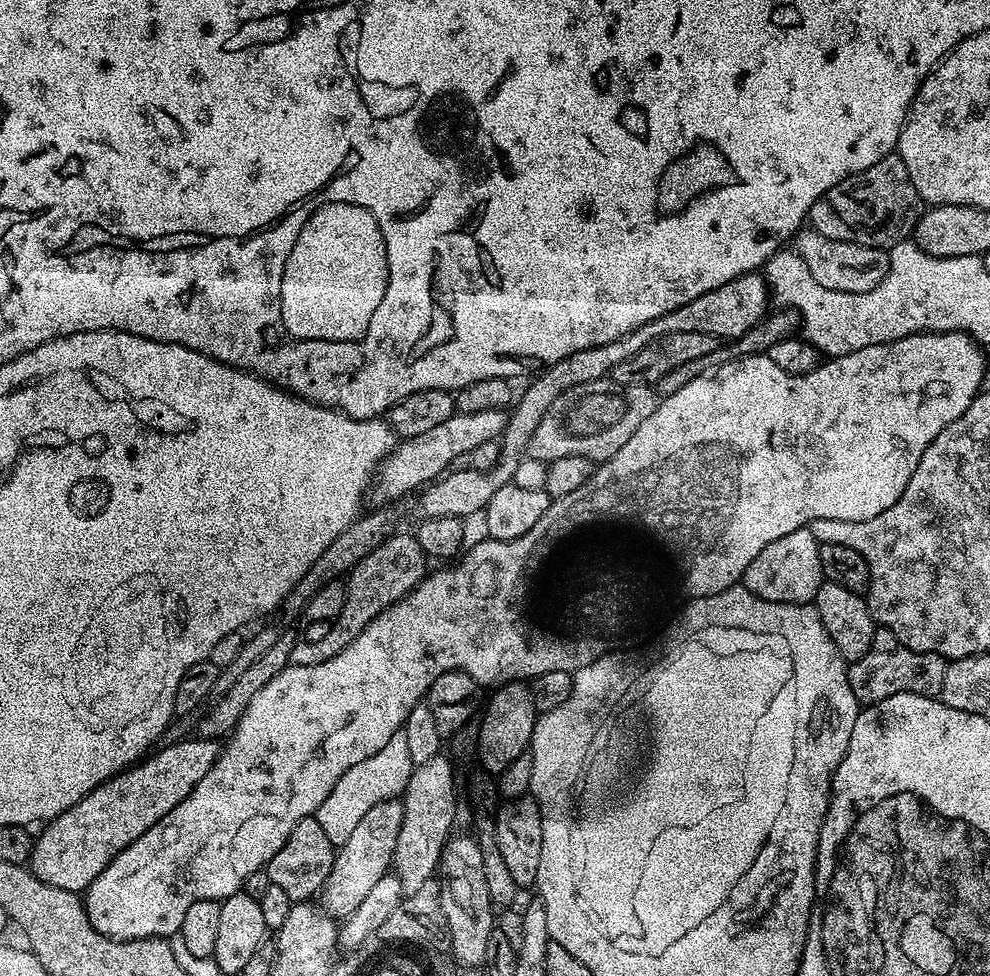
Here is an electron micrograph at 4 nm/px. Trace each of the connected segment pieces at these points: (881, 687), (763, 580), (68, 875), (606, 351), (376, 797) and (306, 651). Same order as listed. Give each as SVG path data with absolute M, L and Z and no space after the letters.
M877 627L870 650L848 664L848 681L850 690L854 690L854 698L862 706L877 704L882 702L882 698L890 698L894 694L939 697L947 665L944 657L933 652L910 650L910 646L901 642L890 629Z
M811 527L799 528L790 534L782 534L750 566L746 566L742 581L748 591L766 602L782 602L783 604L806 604L817 595L821 584L825 583L822 574L822 562L818 562L820 541L814 538Z
M193 738L159 748L131 768L112 776L105 784L99 784L90 794L74 802L70 810L47 821L39 829L40 836L38 832L35 837L30 871L58 890L83 893L119 852L126 850L130 842L142 838L150 826L170 814L170 810L174 810L174 806L185 800L190 790L206 778L220 757L221 745L214 740Z
M747 272L731 279L725 285L715 287L707 291L699 298L686 302L676 310L668 311L656 319L652 319L630 334L623 335L614 342L603 343L598 347L587 347L586 350L578 350L575 354L567 355L562 361L554 363L549 368L543 369L524 393L519 393L518 399L511 405L508 424L504 428L504 435L498 443L500 453L498 462L488 472L483 472L471 466L449 470L439 480L432 481L419 493L420 501L416 504L417 517L420 518L450 518L451 516L466 517L475 512L482 512L494 498L497 490L502 486L512 483L514 470L518 470L518 462L526 458L528 452L528 440L532 431L542 422L546 410L568 389L583 382L605 379L615 365L633 357L649 345L655 338L664 334L678 333L681 331L697 331L702 334L710 334L720 340L736 339L748 332L754 325L767 317L770 307L770 293L768 283L761 273Z
M403 730L396 732L394 738L390 738L390 742L386 742L386 746L378 750L378 754L374 754L374 758L366 758L366 762L358 762L358 766L350 766L350 770L346 770L346 774L338 778L334 790L330 790L326 802L318 806L315 815L326 838L330 838L333 846L345 844L351 832L358 826L358 821L373 806L378 806L378 802L397 799L408 785L409 771L410 761L406 750L406 734Z
M393 534L387 540L383 540L348 573L344 586L346 602L342 605L342 614L338 614L338 618L327 625L328 633L317 640L297 639L294 650L290 650L288 663L294 666L318 666L318 662L326 662L334 658L334 654L346 650L346 646L350 646L350 642L354 642L354 638L358 638L358 634L362 634L362 630L366 630L366 626L374 618L378 618L382 610L386 610L391 604L397 604L407 592L411 592L424 579L426 575L424 563L426 557L418 546L415 535Z

